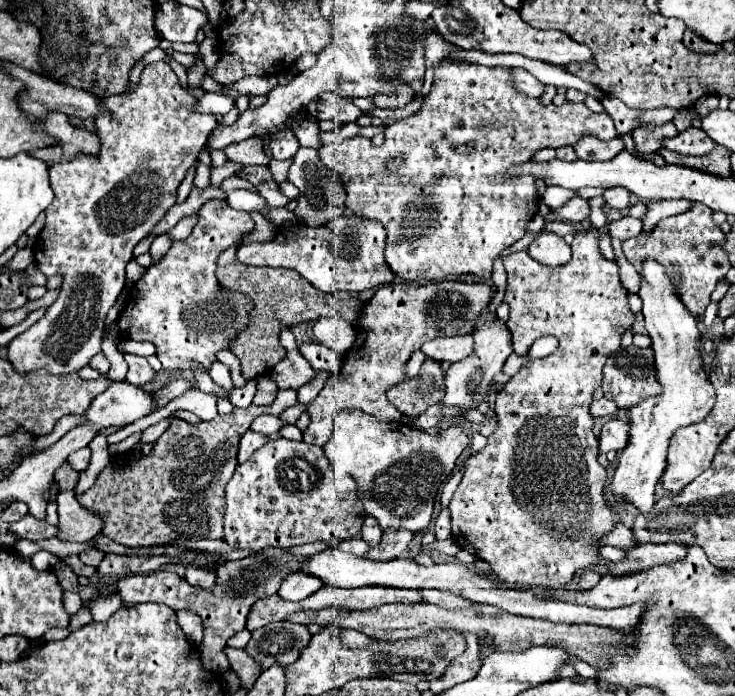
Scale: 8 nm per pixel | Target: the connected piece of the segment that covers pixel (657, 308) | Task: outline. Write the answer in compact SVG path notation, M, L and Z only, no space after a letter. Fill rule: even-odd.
M646 261L642 269L642 287L638 291L644 307L642 315L646 321L646 331L652 339L652 349L656 357L658 381L664 391L656 397L648 397L630 409L630 441L622 455L618 457L618 467L610 483L612 497L624 499L630 503L640 515L648 515L654 505L654 487L666 469L666 451L672 433L678 427L696 423L708 415L714 405L714 389L704 373L704 363L700 357L700 331L696 327L696 319L684 309L668 275L662 265L656 261Z

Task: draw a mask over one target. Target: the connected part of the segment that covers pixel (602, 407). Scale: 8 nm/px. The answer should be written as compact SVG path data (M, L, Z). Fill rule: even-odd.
M602 397L602 399L594 399L594 401L592 401L592 405L590 405L590 413L592 413L594 417L616 415L616 411L618 411L616 403L614 403L614 401L610 401L610 399L606 399L606 397Z

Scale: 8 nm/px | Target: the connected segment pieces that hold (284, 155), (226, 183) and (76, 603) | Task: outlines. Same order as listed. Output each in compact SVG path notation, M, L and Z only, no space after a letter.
M288 129L288 131L280 131L280 133L274 133L270 137L270 149L272 149L272 155L274 159L292 159L294 153L300 149L300 143L296 139L296 135Z
M236 175L226 178L220 185L220 188L225 192L233 191L235 189L244 188L259 194L258 190L249 181L236 177Z
M64 591L64 607L68 611L68 615L72 617L80 607L82 607L82 599L78 593L72 593L72 591Z

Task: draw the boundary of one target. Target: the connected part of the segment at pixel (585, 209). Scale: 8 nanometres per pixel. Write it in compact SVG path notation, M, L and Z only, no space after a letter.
M572 197L566 205L554 209L554 215L562 221L568 221L568 223L578 223L578 221L584 221L588 219L590 215L590 205L586 199L582 197Z

